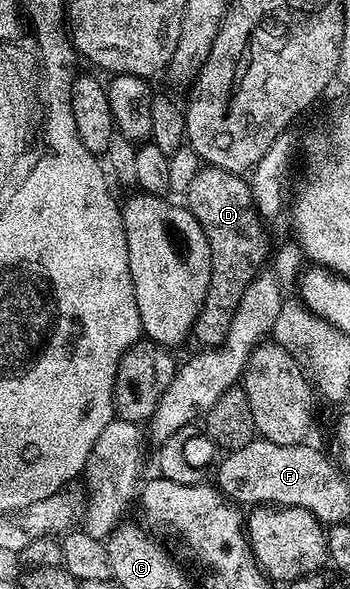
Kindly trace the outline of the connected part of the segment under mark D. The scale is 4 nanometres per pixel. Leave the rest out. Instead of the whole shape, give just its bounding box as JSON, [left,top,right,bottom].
[186,164,270,348]

